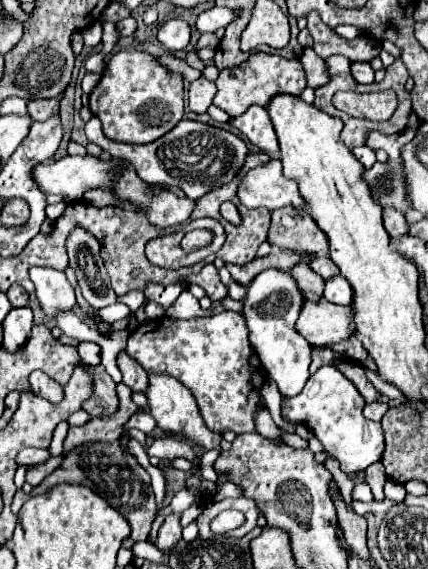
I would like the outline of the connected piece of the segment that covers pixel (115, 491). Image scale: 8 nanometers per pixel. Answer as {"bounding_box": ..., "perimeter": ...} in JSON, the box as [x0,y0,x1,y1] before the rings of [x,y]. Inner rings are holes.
{"bounding_box":[33,442,157,548],"perimeter":[[[89,442],[71,450],[65,456],[63,464],[51,476],[47,476],[37,488],[33,488],[33,492],[47,492],[59,484],[83,484],[87,488],[93,488],[95,494],[105,498],[121,516],[125,516],[131,526],[131,534],[123,540],[125,548],[133,548],[133,544],[147,540],[153,518],[157,514],[149,474],[139,466],[139,462],[131,454],[125,454],[119,448],[119,442]]]}

